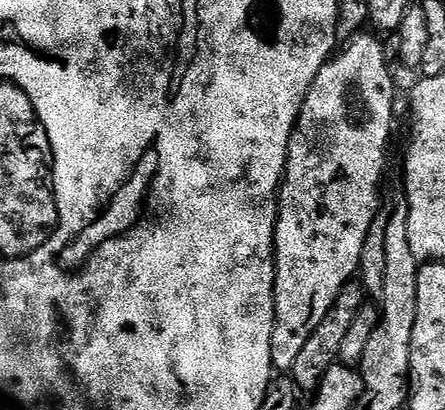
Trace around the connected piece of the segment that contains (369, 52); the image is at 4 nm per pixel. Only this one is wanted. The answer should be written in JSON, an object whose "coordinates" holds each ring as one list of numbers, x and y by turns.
{"coordinates":[[357,34,351,37,345,43,348,45,345,46,344,52,343,48,337,51,320,71,300,111,300,121,296,124,296,131,292,135,292,142,288,148,288,166,284,172,284,182,280,185,276,217,276,321,272,339,272,366,280,374,291,373,302,350,306,350,306,342,310,342,310,334,318,330,318,326,334,306,340,291,359,273,366,238,370,234,372,223,378,218,376,207,380,204,380,183,384,180,384,167,388,164,388,143,392,140,392,119,396,116,396,84,392,81,393,69,383,54,381,41,375,35,372,35,373,37,368,35]]}

